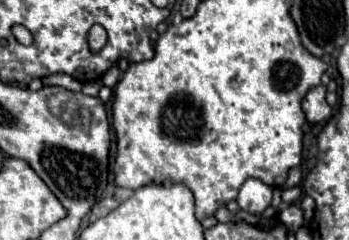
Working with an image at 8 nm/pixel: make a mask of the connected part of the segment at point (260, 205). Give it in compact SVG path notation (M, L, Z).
M248 179L238 195L238 205L242 211L252 215L262 215L272 201L272 187L264 185L260 179Z

